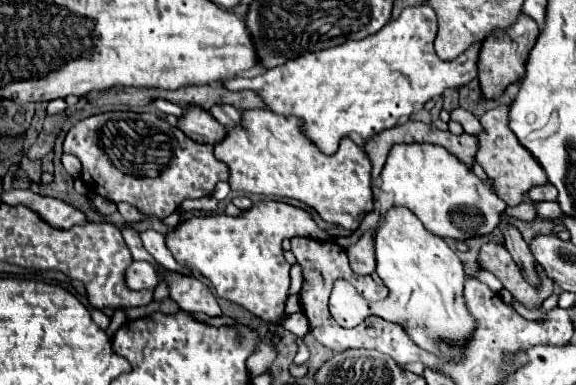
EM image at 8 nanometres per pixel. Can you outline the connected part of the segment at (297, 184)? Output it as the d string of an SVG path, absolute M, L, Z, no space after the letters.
M241 110L241 124L235 124L227 130L225 138L215 144L215 156L223 160L229 170L229 186L235 192L263 194L277 198L293 198L317 210L325 222L339 224L349 232L355 232L363 216L373 210L373 192L371 192L371 160L363 148L353 140L343 140L339 150L333 156L323 156L315 146L299 132L299 120L283 118L271 110Z

